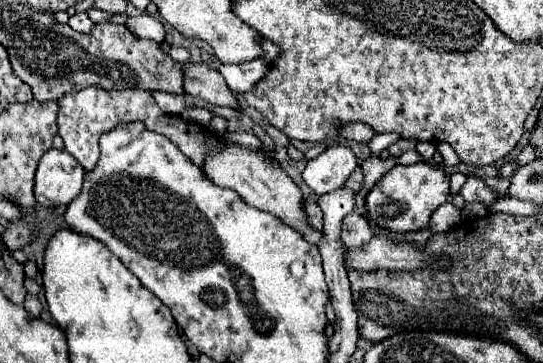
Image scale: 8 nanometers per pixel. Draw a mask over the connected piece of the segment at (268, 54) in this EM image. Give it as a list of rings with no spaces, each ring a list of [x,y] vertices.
[[[265,37],[261,39],[261,49],[263,49],[263,59],[267,63],[273,63],[277,59],[277,55],[279,55],[279,47],[277,45],[271,45],[271,41],[265,39]]]

